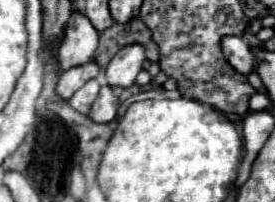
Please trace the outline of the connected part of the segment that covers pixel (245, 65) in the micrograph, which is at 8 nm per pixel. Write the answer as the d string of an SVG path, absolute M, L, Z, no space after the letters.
M229 36L221 40L221 50L225 50L227 62L241 74L249 74L255 70L255 56L251 52L251 46L239 38L239 36Z

